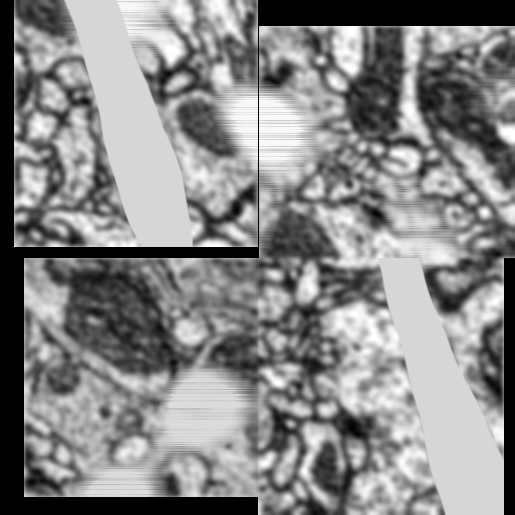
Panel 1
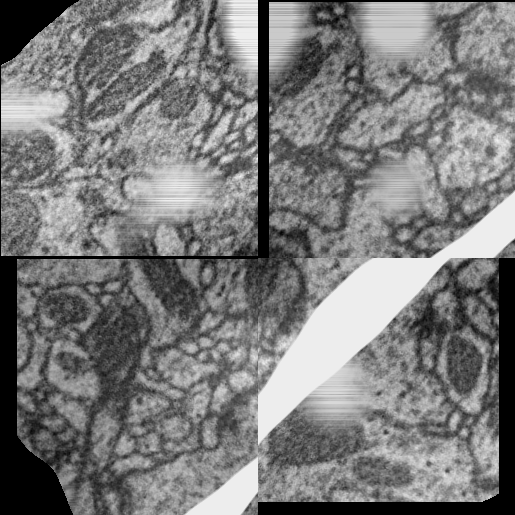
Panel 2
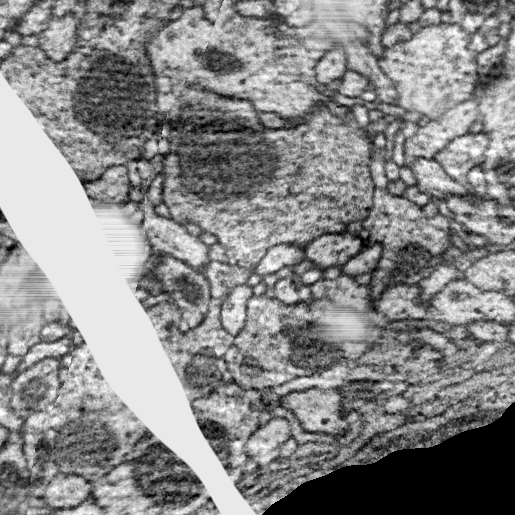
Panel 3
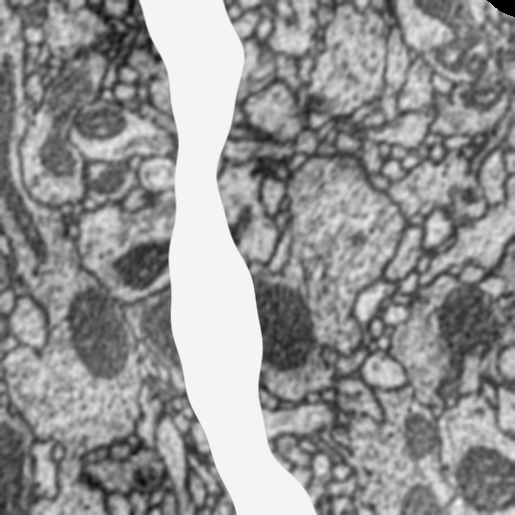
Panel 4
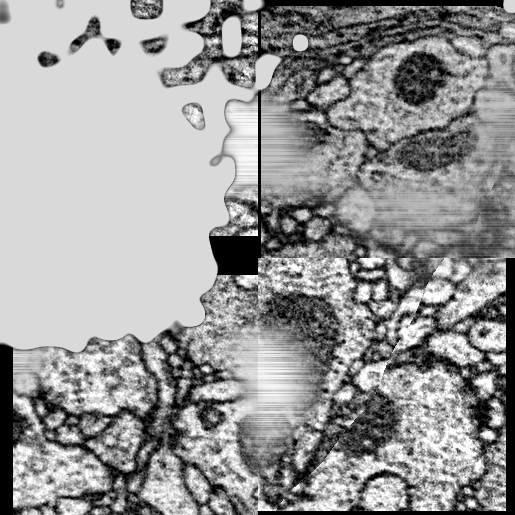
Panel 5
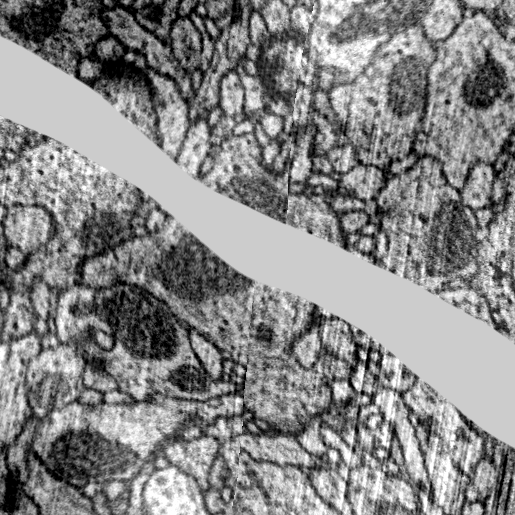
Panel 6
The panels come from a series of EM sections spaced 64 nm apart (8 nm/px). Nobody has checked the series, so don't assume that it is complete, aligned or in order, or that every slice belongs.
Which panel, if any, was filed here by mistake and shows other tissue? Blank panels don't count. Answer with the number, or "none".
none

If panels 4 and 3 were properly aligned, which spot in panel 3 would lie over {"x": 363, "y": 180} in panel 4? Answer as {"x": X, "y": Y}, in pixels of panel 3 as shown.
{"x": 371, "y": 163}

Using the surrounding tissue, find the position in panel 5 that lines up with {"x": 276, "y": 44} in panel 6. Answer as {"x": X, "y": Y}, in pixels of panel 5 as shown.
{"x": 497, "y": 242}

